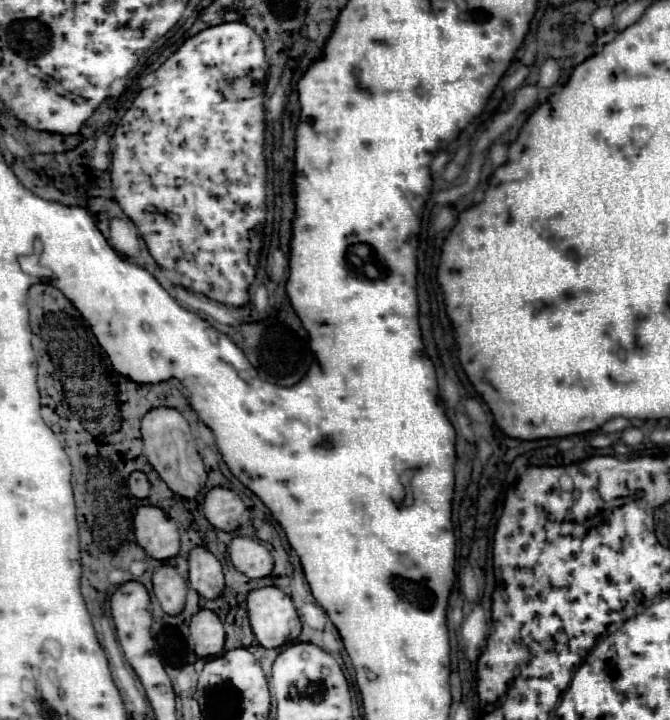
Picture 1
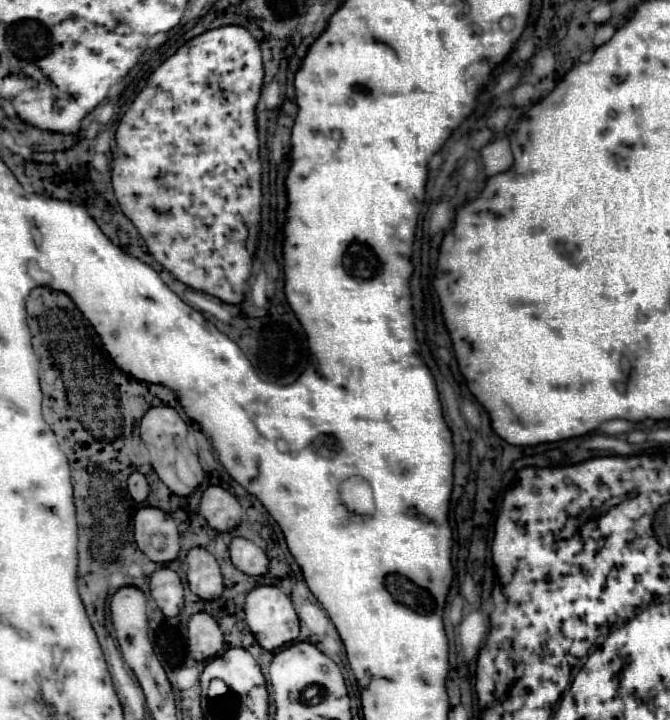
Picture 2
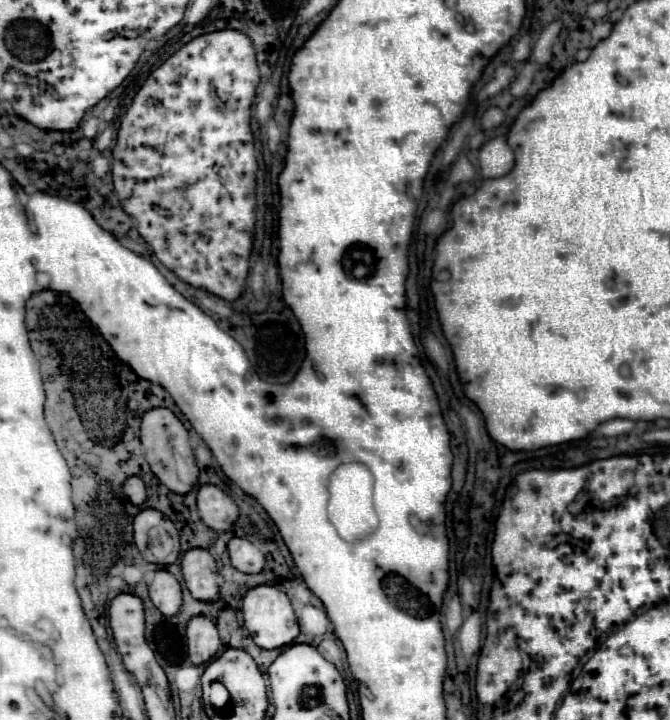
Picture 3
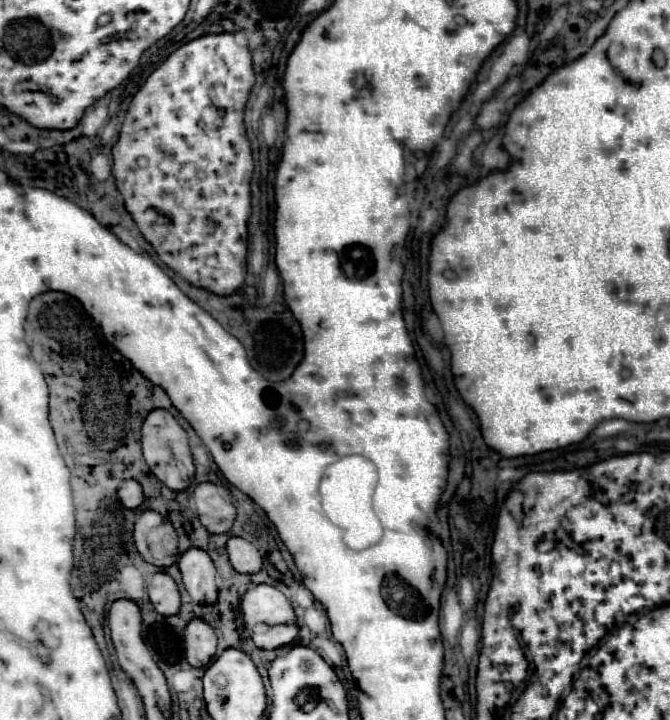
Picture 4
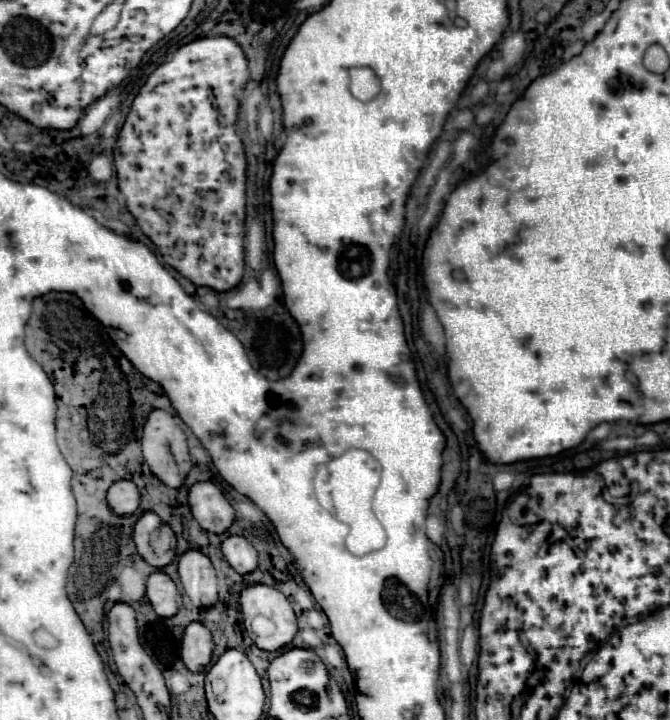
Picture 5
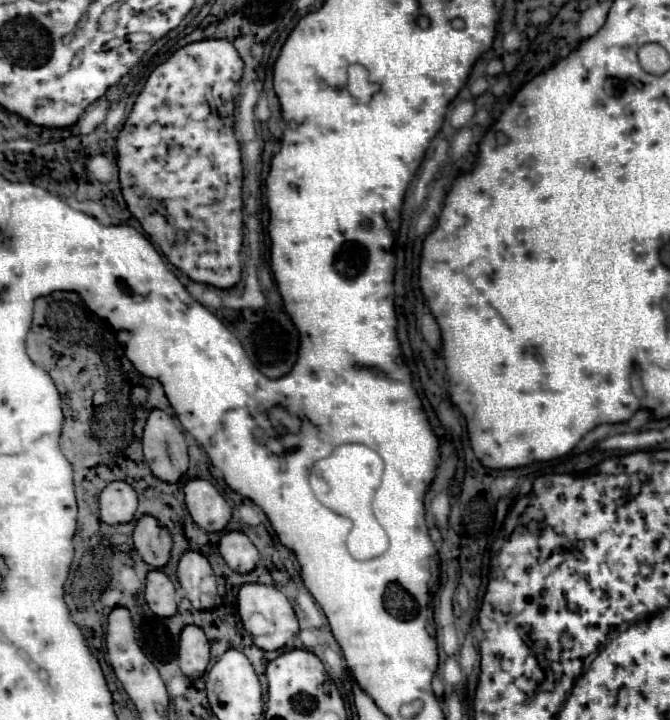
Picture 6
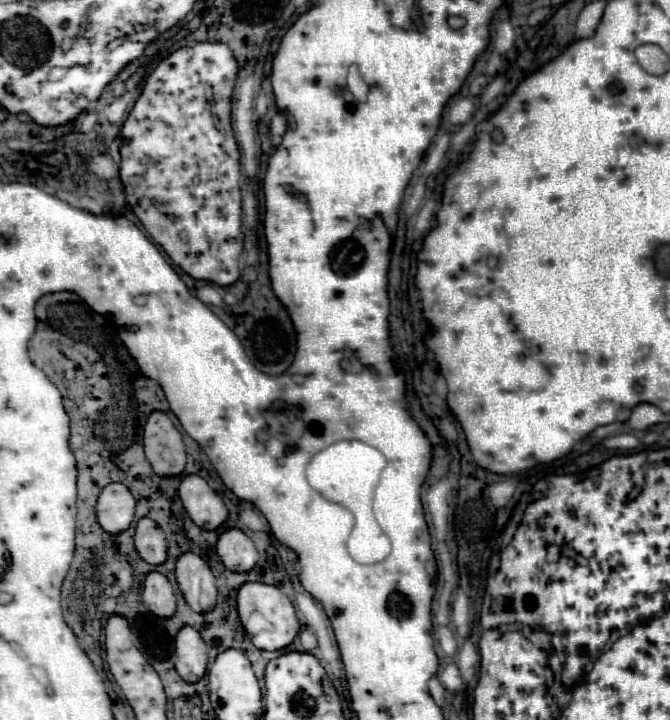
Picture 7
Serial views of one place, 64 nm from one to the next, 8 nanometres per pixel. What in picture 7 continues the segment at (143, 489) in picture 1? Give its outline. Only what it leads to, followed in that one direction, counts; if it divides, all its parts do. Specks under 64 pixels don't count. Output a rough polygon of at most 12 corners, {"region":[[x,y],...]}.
{"region":[[124,484],[100,492],[96,516],[110,534],[134,520],[136,498]]}

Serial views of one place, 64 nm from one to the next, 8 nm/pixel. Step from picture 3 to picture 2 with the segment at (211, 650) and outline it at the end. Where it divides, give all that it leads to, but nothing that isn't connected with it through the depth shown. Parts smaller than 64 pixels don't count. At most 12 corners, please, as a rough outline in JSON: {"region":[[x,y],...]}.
{"region":[[206,612],[190,618],[190,654],[198,662],[224,648],[218,622]]}

